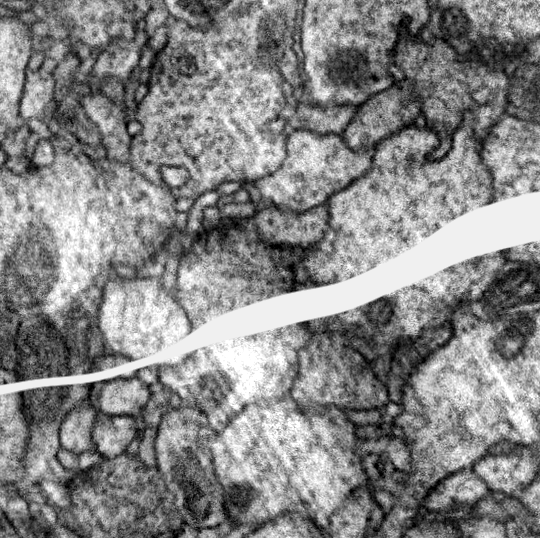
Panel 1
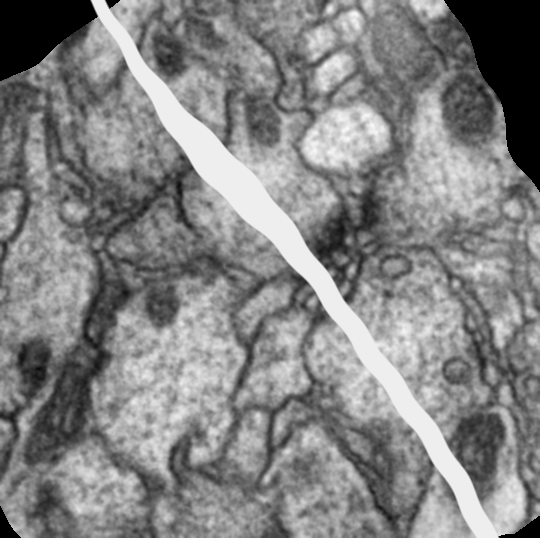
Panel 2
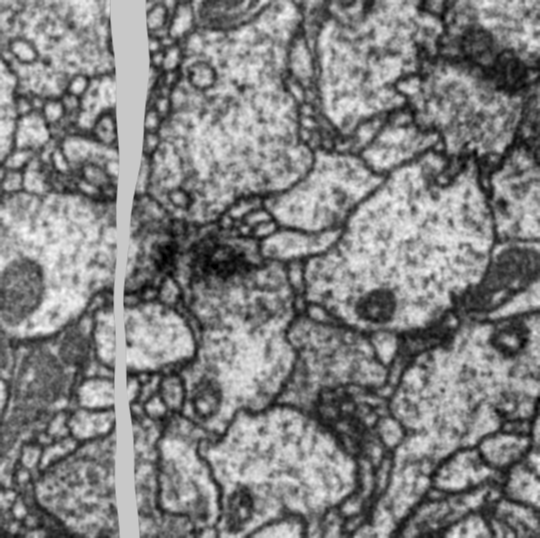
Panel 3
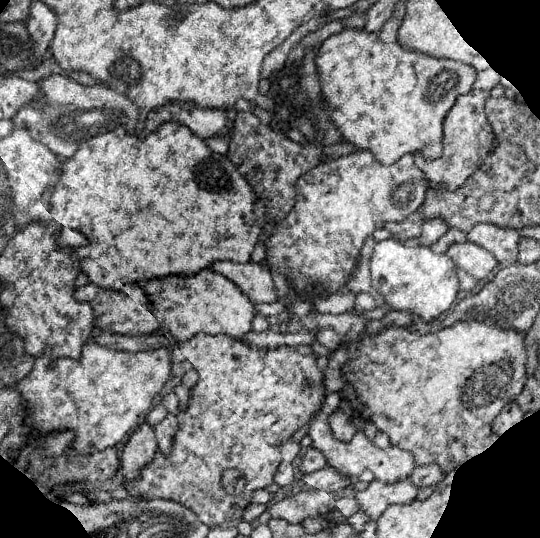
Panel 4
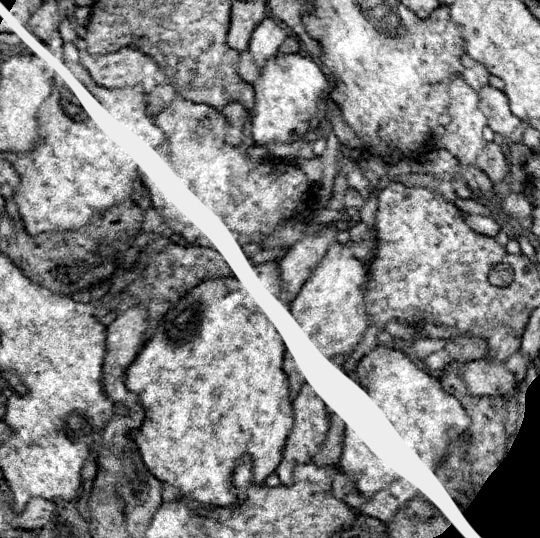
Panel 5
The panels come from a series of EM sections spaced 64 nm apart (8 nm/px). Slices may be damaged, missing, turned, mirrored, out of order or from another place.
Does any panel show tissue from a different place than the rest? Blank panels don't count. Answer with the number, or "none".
none

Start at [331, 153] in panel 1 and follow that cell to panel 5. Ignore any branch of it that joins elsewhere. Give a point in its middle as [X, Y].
[329, 303]

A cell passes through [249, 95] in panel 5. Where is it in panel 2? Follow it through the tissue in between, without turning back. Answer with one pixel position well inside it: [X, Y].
[289, 72]

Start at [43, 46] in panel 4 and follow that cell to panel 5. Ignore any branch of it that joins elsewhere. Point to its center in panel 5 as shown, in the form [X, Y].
[38, 510]

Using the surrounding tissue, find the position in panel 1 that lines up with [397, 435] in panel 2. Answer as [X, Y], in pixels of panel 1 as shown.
[251, 45]

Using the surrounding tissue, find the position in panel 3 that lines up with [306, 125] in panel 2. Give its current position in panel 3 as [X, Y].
[173, 365]

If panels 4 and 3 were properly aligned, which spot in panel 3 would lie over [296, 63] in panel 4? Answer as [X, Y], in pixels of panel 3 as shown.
[366, 451]

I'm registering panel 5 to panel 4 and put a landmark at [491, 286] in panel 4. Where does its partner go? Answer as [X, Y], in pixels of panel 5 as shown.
[291, 24]

